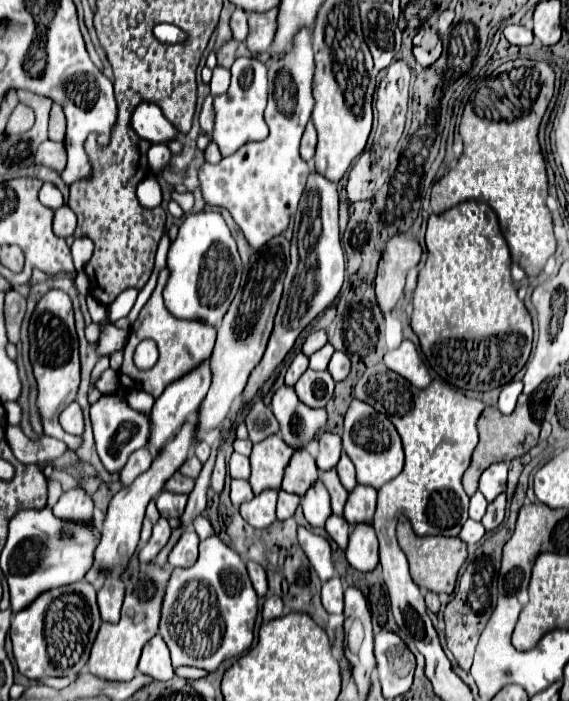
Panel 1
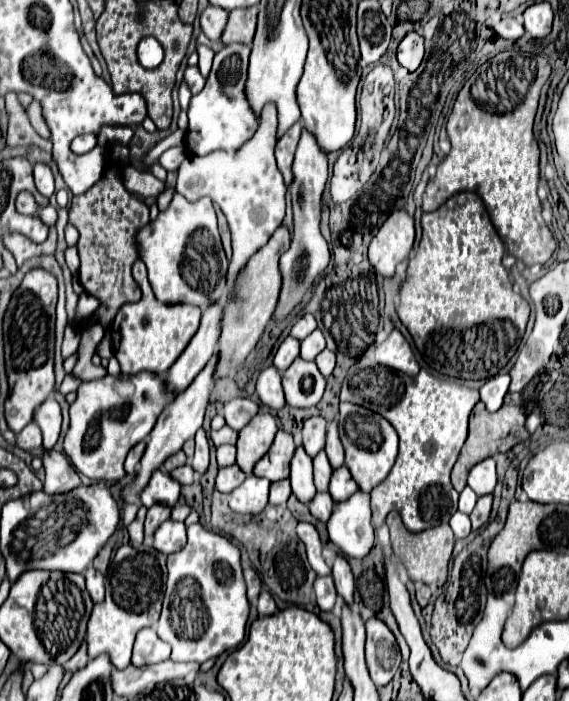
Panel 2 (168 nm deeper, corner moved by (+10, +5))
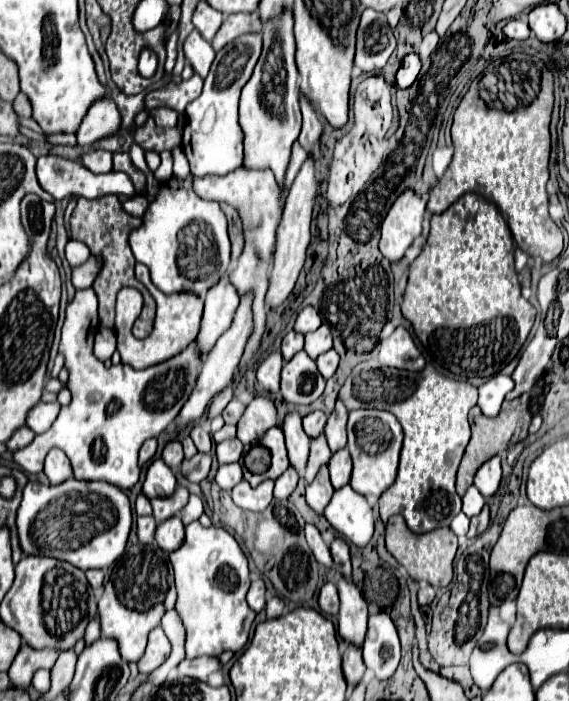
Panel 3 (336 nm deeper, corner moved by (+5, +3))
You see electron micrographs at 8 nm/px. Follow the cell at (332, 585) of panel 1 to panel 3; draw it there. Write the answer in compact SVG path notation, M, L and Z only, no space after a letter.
M325 583L319 591L319 607L327 615L337 615L339 611L339 593L335 583Z

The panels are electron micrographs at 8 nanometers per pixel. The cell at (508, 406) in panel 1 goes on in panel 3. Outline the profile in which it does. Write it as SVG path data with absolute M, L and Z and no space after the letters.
M503 372L493 375L479 387L479 407L487 417L495 417L501 409L505 395L513 389L513 379Z

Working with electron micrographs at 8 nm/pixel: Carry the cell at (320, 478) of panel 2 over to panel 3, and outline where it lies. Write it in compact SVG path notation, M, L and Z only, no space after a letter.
M317 437L315 441L311 441L311 455L309 455L307 471L305 471L305 475L303 475L303 479L307 481L307 485L317 477L317 473L319 473L319 469L321 469L323 465L329 465L331 455L333 455L333 453L331 453L325 437Z

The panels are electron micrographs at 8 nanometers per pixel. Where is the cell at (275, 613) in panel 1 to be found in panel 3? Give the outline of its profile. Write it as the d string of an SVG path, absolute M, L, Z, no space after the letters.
M271 597L271 599L267 601L267 607L265 607L265 611L267 611L267 619L275 619L275 617L279 617L279 615L283 613L283 607L285 607L285 603L283 603L279 597Z

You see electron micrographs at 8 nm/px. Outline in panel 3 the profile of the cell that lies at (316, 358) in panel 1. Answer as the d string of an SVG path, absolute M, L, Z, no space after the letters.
M321 325L315 333L305 335L305 351L311 359L317 359L321 353L329 351L331 347L333 347L333 341L331 341L331 331L327 325Z

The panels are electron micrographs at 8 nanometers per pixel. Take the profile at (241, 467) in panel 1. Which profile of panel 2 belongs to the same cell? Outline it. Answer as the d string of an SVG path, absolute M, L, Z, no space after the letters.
M220 445L216 447L216 461L220 467L228 467L236 463L236 447L234 445Z

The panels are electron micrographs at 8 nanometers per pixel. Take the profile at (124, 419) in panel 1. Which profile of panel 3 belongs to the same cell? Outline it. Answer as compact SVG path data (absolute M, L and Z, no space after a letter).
M91 287L77 291L75 299L67 305L67 319L63 325L63 337L61 337L61 347L59 347L59 351L65 355L65 367L69 369L67 389L71 391L73 399L67 407L61 407L61 413L55 419L55 425L47 433L37 435L33 443L27 445L25 449L15 451L13 459L15 463L19 463L23 471L39 473L43 471L44 460L49 449L59 447L69 457L77 479L107 481L119 489L131 489L139 481L139 465L137 465L139 447L143 445L143 441L163 433L175 421L179 409L183 407L183 401L187 401L191 389L195 387L197 367L201 365L201 361L199 357L195 357L195 349L191 349L189 345L183 353L179 353L179 357L173 357L171 361L165 361L163 365L153 365L153 367L135 371L129 365L119 363L107 369L93 354L94 339L98 328L100 328L100 321L95 291Z

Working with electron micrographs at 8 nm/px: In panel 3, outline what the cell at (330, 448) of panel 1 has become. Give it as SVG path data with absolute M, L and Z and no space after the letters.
M313 411L307 417L303 417L303 429L311 439L317 439L327 423L327 415L323 411Z

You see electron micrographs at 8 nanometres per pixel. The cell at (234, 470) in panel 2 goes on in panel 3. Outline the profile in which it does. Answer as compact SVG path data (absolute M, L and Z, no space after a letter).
M231 463L231 465L221 465L217 471L217 485L225 491L231 491L239 481L243 479L243 467L241 463Z

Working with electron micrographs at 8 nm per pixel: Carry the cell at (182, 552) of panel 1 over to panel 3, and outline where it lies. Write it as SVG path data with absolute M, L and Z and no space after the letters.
M171 517L165 523L157 525L155 541L159 543L161 549L165 549L169 553L181 545L183 537L185 537L185 525L179 521L179 517Z

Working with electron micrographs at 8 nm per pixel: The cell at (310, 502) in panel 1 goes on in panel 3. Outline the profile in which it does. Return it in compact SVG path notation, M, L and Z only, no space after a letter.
M289 413L283 423L285 431L285 443L289 451L289 461L301 475L307 469L307 459L309 459L309 437L301 427L301 417L297 413Z

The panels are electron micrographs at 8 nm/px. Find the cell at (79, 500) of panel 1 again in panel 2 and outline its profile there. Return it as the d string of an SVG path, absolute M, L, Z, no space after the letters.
M44 449L42 453L42 463L44 463L44 491L54 495L54 493L66 493L72 491L74 487L80 485L80 477L76 469L70 465L66 455L54 449Z

